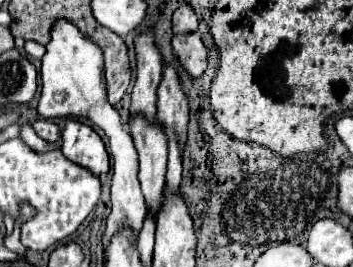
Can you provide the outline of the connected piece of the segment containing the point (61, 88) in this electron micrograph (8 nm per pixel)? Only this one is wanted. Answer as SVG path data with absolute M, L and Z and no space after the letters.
M57 19L51 27L51 41L45 45L47 53L43 55L43 91L39 101L39 115L43 119L67 119L67 117L83 117L89 119L93 125L101 127L105 135L109 137L109 151L113 155L113 185L111 185L111 201L113 211L107 219L107 231L103 237L103 245L107 247L107 241L113 233L117 233L123 225L131 225L137 233L143 225L147 205L145 197L139 187L139 161L137 151L133 147L133 139L125 125L121 123L119 111L109 103L107 89L105 89L105 77L103 77L103 51L99 45L89 41L75 25L67 19Z

